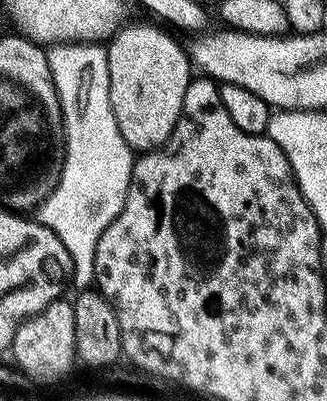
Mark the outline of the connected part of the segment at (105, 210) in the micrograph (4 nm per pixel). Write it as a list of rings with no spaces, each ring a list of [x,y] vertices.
[[[57,43],[47,50],[47,55],[52,82],[60,100],[62,133],[64,129],[64,170],[60,173],[56,190],[54,185],[39,206],[38,220],[41,225],[53,229],[59,235],[66,251],[70,251],[73,266],[80,268],[81,265],[88,271],[92,269],[92,261],[96,257],[98,239],[111,230],[112,220],[124,209],[128,186],[132,183],[134,150],[126,143],[126,139],[122,139],[122,131],[118,131],[118,119],[114,119],[114,107],[110,107],[107,48],[100,43]]]

